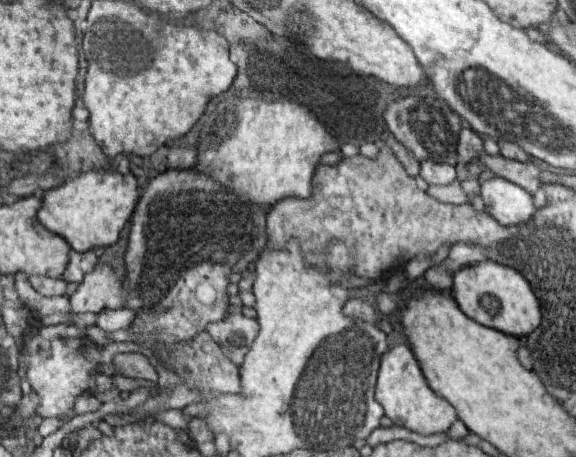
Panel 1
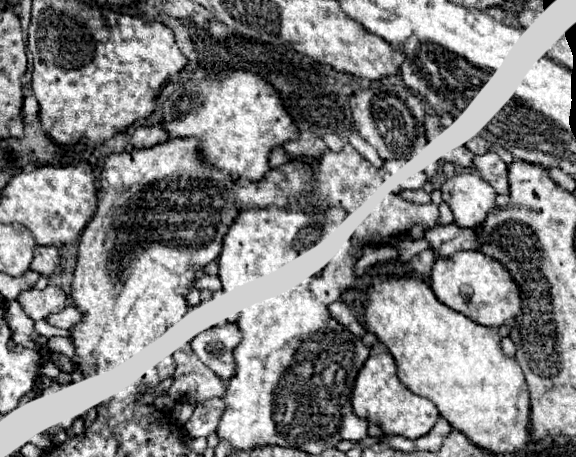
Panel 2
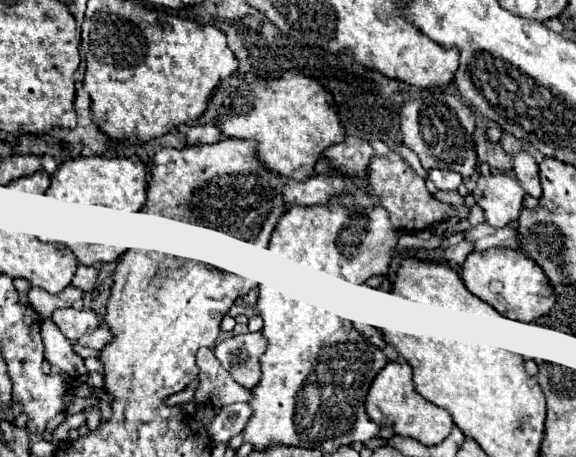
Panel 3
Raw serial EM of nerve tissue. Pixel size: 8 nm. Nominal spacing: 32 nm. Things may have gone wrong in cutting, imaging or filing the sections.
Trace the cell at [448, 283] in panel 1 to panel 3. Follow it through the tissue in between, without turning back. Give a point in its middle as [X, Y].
[456, 255]

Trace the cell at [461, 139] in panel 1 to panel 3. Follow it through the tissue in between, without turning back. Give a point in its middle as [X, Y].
[493, 153]

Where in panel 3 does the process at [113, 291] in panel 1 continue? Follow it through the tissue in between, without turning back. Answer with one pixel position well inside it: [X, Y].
[74, 324]

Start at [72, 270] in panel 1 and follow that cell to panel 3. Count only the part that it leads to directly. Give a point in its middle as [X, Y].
[85, 279]

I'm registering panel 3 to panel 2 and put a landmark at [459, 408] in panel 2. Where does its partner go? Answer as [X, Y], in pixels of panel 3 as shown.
[475, 421]

